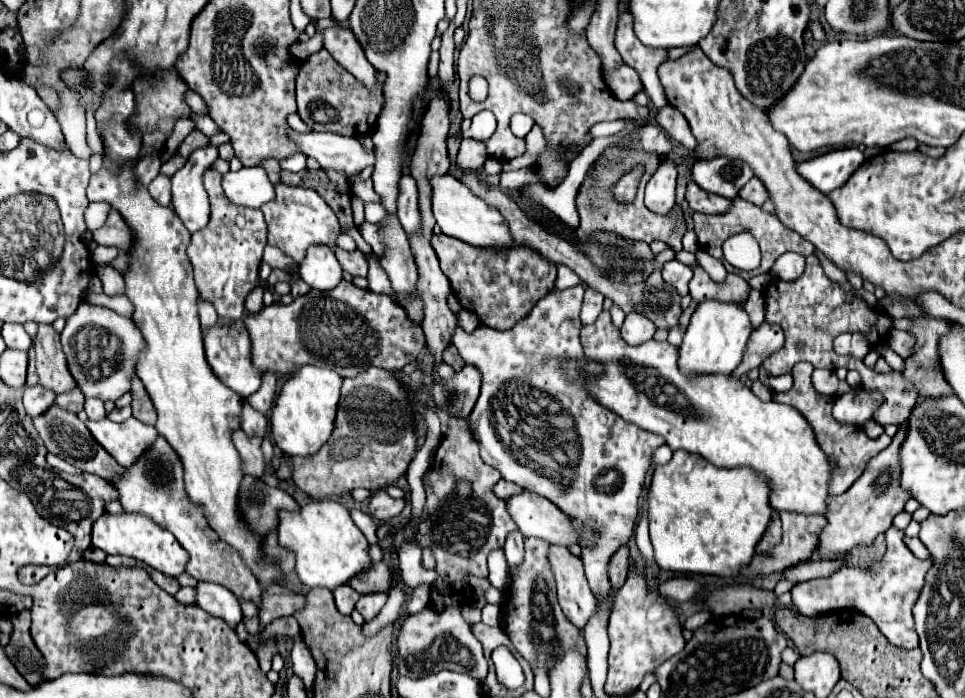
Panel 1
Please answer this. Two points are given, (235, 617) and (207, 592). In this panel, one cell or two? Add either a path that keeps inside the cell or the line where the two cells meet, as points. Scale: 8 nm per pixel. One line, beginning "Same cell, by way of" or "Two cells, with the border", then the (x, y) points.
Same cell, by way of (225, 599)

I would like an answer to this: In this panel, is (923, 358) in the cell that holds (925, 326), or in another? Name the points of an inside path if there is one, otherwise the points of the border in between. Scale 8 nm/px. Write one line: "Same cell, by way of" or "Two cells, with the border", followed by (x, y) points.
Same cell, by way of (929, 346)

